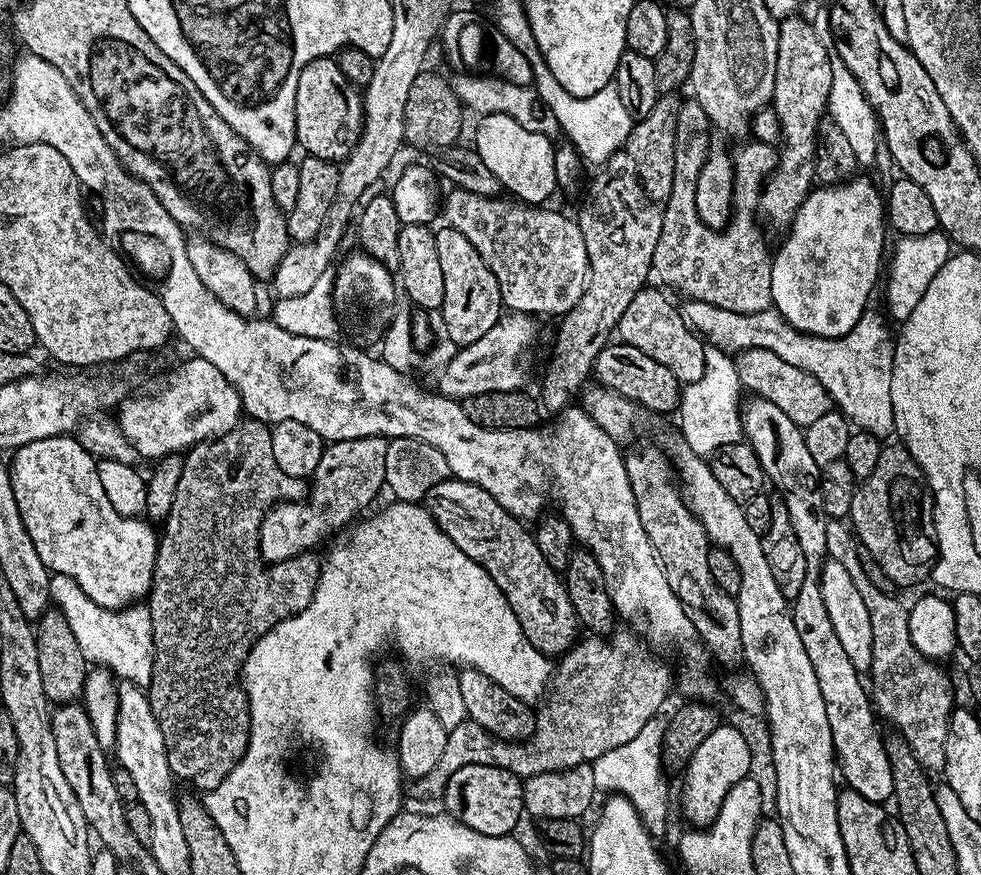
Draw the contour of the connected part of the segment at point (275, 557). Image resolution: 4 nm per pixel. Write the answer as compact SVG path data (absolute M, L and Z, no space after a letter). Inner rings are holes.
M383 436L329 443L310 477L306 499L277 504L264 516L260 527L260 559L265 565L311 553L327 536L334 535L339 528L347 529L379 494L380 488L382 492L385 487L387 450L388 440Z

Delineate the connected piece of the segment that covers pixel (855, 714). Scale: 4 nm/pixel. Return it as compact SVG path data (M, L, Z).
M752 396L745 399L742 404L743 412L743 435L747 443L751 444L754 454L758 454L758 462L762 462L762 470L769 481L776 483L779 499L786 502L786 510L790 510L790 523L794 525L794 534L798 534L798 546L806 554L806 566L808 567L808 580L802 582L802 590L798 590L798 598L791 601L790 607L794 626L798 626L798 638L802 638L802 646L806 646L806 654L810 654L810 662L814 666L814 674L818 674L818 686L822 686L822 698L826 702L826 714L830 718L830 730L832 731L832 741L836 747L836 762L839 775L842 777L849 789L862 798L866 798L875 804L884 804L892 800L894 790L894 777L890 774L890 758L886 758L884 749L885 737L880 736L876 729L877 713L870 699L869 689L862 681L861 673L854 670L850 663L850 657L842 651L842 645L838 642L838 634L834 634L834 625L830 623L830 614L826 614L826 602L822 600L822 590L820 589L820 566L826 556L826 526L828 525L828 515L822 506L822 490L820 489L820 470L821 465L814 462L810 455L810 450L806 450L804 433L801 428L774 402L766 402L760 396Z

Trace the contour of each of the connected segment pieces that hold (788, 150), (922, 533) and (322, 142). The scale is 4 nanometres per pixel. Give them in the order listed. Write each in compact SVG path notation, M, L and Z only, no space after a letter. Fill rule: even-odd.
M803 15L788 16L787 19L779 21L780 29L778 30L778 62L776 63L776 77L774 78L774 94L770 107L778 114L778 122L780 123L780 139L782 143L778 148L778 167L771 176L768 177L762 188L762 216L769 220L776 228L781 230L787 229L791 225L792 220L796 216L797 210L802 206L802 202L808 197L808 193L814 187L816 180L816 146L820 135L820 122L825 119L826 109L828 107L828 99L830 98L830 82L832 81L832 69L834 67L834 56L830 51L829 45L816 32L815 23L811 19L803 20Z
M899 442L885 443L878 466L857 487L850 517L854 536L874 554L874 559L898 586L927 581L936 562L936 541L924 529L923 500L929 499L928 480L907 448Z
M323 56L310 61L302 66L302 74L298 74L298 94L294 94L294 126L296 127L297 145L309 156L343 162L349 154L358 146L358 138L362 134L364 125L364 102L361 93L338 70L335 59L332 56Z

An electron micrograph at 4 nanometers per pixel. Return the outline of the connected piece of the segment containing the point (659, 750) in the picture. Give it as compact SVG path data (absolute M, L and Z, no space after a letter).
M652 719L626 746L611 750L608 755L610 780L603 779L600 784L603 791L626 797L642 818L647 832L656 840L662 839L668 828L668 786L663 767L665 729L661 719Z

